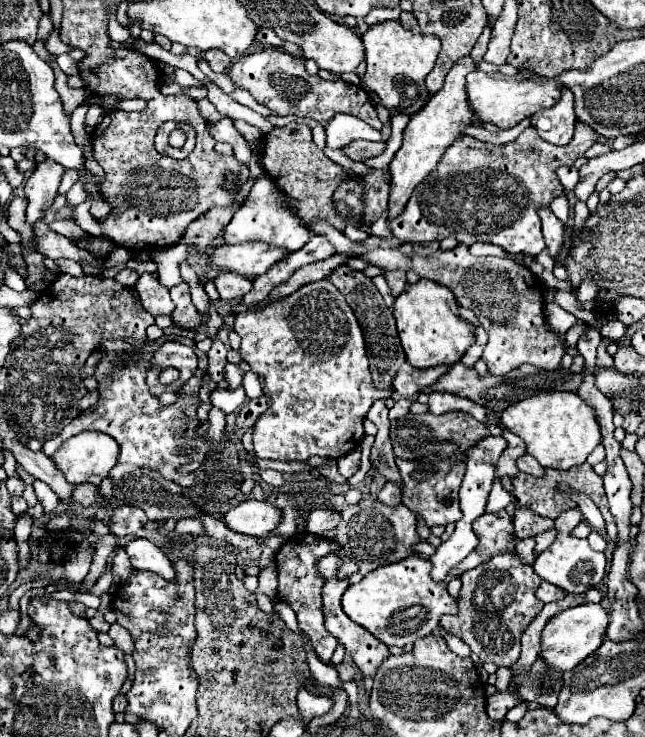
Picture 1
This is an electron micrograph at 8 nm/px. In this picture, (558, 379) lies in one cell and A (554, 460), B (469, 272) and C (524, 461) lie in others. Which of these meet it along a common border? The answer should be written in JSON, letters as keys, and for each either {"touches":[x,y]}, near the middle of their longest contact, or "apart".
{"A":{"touches":[537,393]},"B":{"touches":[522,365]},"C":"apart"}

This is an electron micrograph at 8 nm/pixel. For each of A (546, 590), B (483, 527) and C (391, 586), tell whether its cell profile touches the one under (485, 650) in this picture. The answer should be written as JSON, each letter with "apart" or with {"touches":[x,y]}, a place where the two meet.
{"A":{"touches":[536,595]},"B":{"touches":[485,560]},"C":{"touches":[451,614]}}

